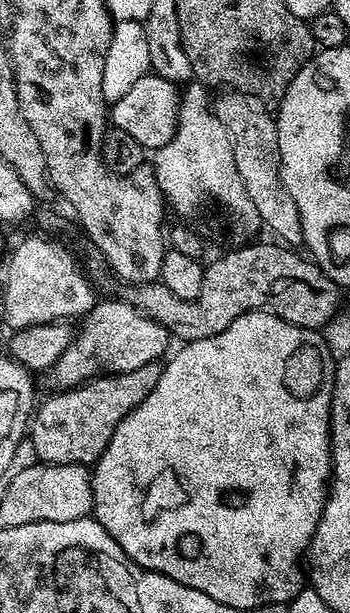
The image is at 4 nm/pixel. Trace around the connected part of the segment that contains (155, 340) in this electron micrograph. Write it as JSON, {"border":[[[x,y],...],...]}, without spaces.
{"border":[[[118,298],[101,299],[79,324],[72,341],[66,350],[62,350],[62,356],[46,372],[47,378],[52,379],[53,389],[77,388],[97,376],[113,376],[138,370],[138,366],[157,363],[161,359],[159,356],[163,357],[169,351],[168,331],[149,316],[134,310],[134,306],[126,306],[126,302]]]}

